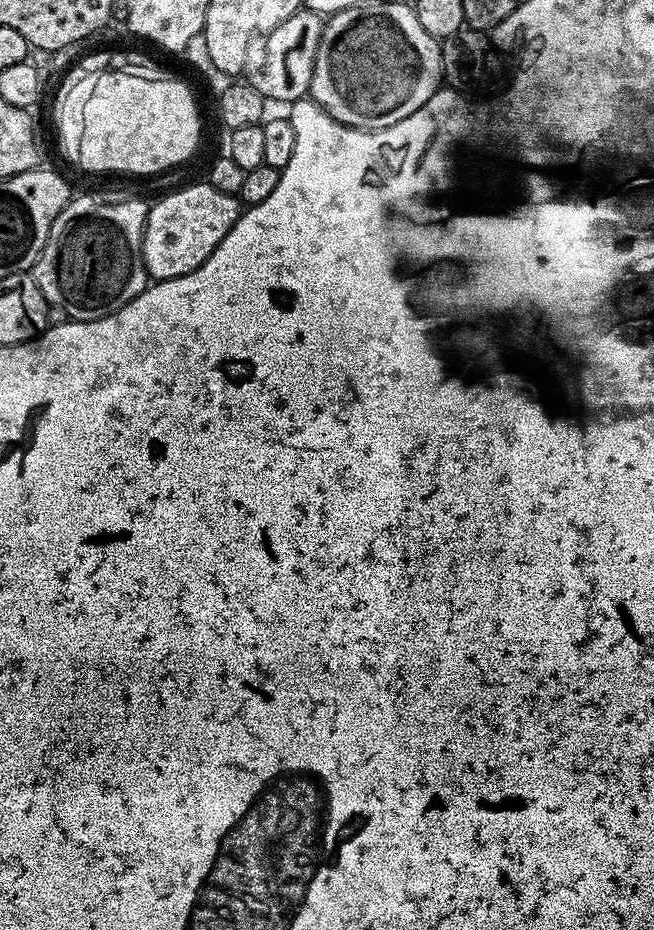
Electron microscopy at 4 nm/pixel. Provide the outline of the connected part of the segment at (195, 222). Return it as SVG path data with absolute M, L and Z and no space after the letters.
M188 184L177 192L161 198L148 210L144 223L142 258L144 269L153 281L169 280L190 274L226 238L226 234L236 225L242 205L239 195L231 196L218 190L213 184Z

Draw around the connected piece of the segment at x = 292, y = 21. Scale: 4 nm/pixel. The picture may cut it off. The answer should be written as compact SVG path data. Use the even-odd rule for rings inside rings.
M301 10L286 18L286 22L278 25L274 31L267 33L263 41L264 65L260 68L260 77L255 77L254 80L265 101L281 100L285 106L291 106L309 95L314 74L314 58L323 29L324 20L318 13Z

